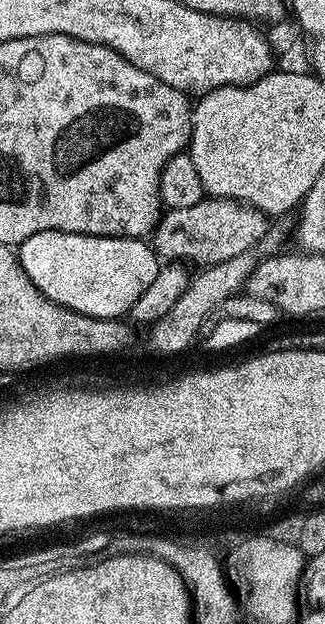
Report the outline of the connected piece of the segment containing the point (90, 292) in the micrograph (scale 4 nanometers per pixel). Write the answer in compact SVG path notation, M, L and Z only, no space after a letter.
M48 230L20 243L21 267L52 302L96 318L120 319L147 292L159 269L157 251L140 238L104 238Z

